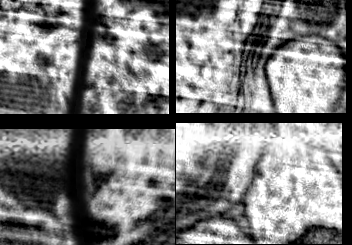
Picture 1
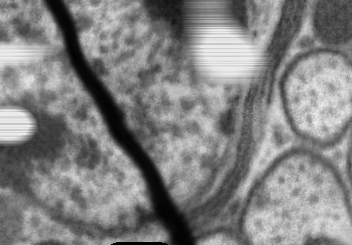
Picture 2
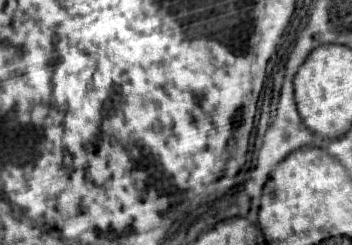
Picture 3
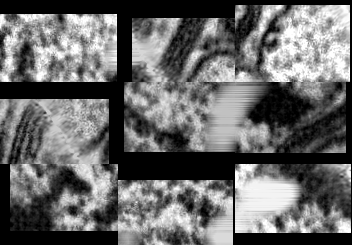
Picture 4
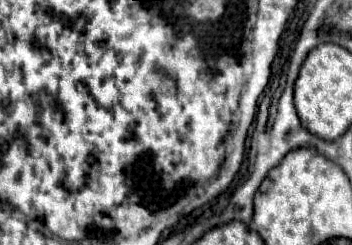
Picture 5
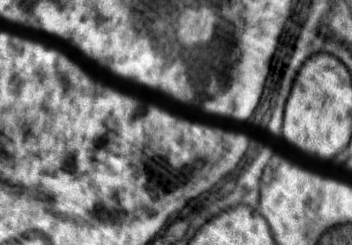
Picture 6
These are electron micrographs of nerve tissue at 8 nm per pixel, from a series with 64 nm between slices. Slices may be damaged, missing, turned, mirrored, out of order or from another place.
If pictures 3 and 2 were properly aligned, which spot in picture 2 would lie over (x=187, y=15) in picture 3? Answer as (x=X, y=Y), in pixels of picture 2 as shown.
(x=178, y=20)

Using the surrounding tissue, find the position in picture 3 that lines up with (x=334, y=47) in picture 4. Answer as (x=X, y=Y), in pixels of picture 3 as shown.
(x=331, y=198)

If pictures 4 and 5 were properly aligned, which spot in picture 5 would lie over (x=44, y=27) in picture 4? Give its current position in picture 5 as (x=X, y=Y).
(x=157, y=87)

